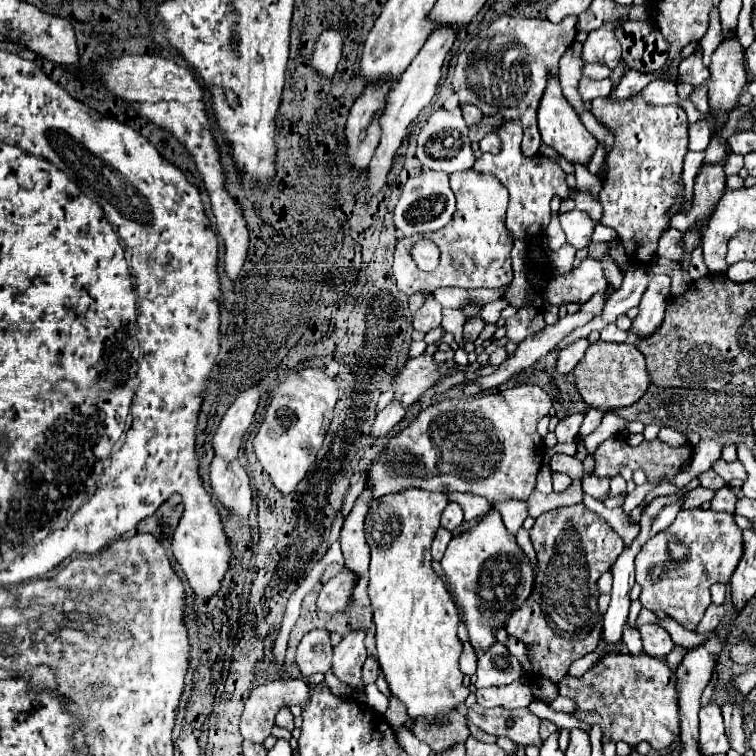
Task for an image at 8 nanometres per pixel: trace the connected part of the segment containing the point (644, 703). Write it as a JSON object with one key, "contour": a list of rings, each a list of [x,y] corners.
{"contour":[[[611,653],[583,677],[565,677],[563,681],[559,681],[559,695],[575,699],[577,719],[601,725],[603,743],[625,741],[635,747],[637,743],[647,741],[653,749],[661,751],[679,737],[679,703],[675,681],[675,673],[661,659],[657,661],[647,653]]]}

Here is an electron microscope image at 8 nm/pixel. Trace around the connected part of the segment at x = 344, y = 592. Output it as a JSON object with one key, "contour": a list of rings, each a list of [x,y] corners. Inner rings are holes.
{"contour":[[[345,569],[341,573],[337,573],[333,579],[329,579],[319,597],[317,597],[317,607],[321,611],[327,611],[327,613],[337,613],[337,611],[345,611],[349,601],[351,601],[351,591],[353,587],[357,585],[355,581],[355,575],[353,573],[347,573]]]}

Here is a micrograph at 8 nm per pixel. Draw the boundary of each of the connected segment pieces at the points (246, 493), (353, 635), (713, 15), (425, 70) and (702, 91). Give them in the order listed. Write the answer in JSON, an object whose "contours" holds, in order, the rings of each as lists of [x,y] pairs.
{"contours":[[[[215,457],[211,463],[211,487],[215,497],[233,513],[247,517],[253,503],[253,489],[249,475],[241,463]]],[[[357,629],[345,635],[343,641],[333,649],[333,673],[357,693],[365,691],[361,679],[361,667],[367,659],[367,649],[363,639],[365,631]]],[[[713,8],[710,12],[710,25],[707,33],[701,39],[701,47],[703,49],[703,65],[709,67],[711,63],[711,55],[718,45],[723,41],[724,37],[721,32],[720,17],[717,8]]],[[[437,27],[431,33],[431,37],[425,41],[425,45],[421,47],[419,55],[411,61],[411,65],[407,67],[407,71],[399,77],[399,81],[395,83],[393,91],[389,93],[385,111],[383,111],[383,115],[379,119],[381,121],[381,129],[383,129],[383,137],[381,137],[381,143],[379,143],[375,155],[371,159],[371,165],[369,165],[369,177],[367,177],[369,195],[377,193],[381,189],[379,185],[385,185],[387,183],[387,173],[391,169],[393,155],[399,149],[403,137],[407,135],[407,127],[411,125],[411,121],[415,121],[417,115],[431,103],[431,99],[435,95],[435,89],[439,85],[439,79],[441,79],[443,61],[445,61],[447,53],[451,51],[457,35],[459,35],[459,29],[457,27]]],[[[695,85],[693,93],[689,97],[693,101],[693,105],[701,111],[701,113],[709,113],[709,105],[707,105],[707,85]]]]}

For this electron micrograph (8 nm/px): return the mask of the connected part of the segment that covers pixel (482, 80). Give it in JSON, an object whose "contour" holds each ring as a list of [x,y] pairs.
{"contour":[[[501,17],[491,23],[487,29],[479,31],[463,49],[457,59],[453,89],[459,95],[463,105],[477,105],[483,113],[503,113],[505,119],[521,121],[525,127],[523,135],[523,153],[537,153],[541,145],[541,135],[537,133],[537,107],[547,87],[547,79],[557,71],[557,63],[567,47],[577,35],[577,17],[565,17],[561,23],[551,23],[547,19],[521,19],[521,17]]]}

